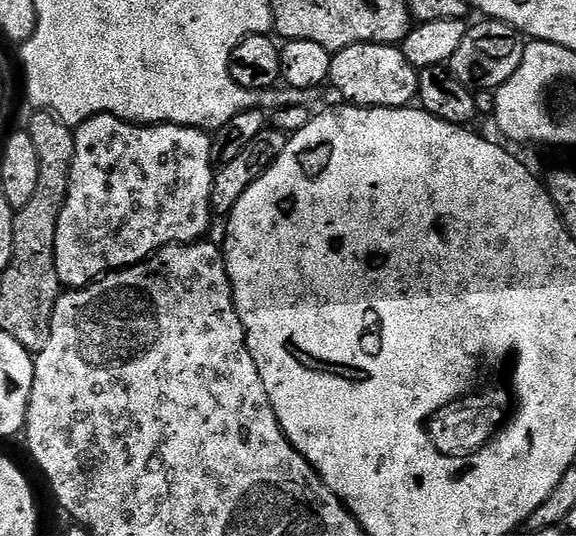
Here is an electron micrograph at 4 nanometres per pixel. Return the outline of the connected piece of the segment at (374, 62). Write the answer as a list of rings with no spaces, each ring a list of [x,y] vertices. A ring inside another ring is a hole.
[[[359,43],[335,52],[328,83],[353,107],[407,107],[418,96],[420,72],[406,61],[403,50],[391,43]]]

